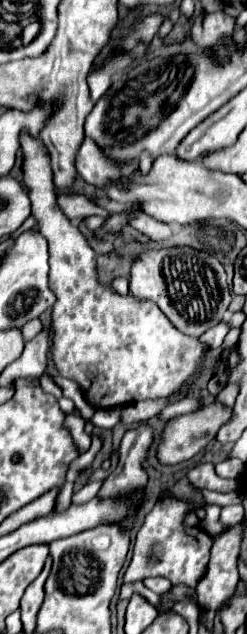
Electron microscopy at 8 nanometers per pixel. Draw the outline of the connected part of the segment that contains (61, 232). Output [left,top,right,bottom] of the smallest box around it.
[21,132,205,408]

